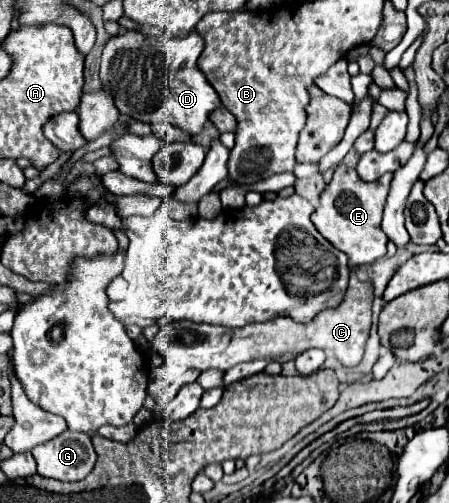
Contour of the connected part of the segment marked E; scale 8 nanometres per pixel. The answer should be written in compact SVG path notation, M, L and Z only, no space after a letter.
M339 165L331 183L321 193L319 207L311 215L311 221L315 223L319 233L331 245L335 245L335 249L343 251L349 257L349 267L373 263L387 253L387 237L381 231L381 219L391 189L391 179L393 175L383 175L373 183L365 183L359 179L355 169Z

